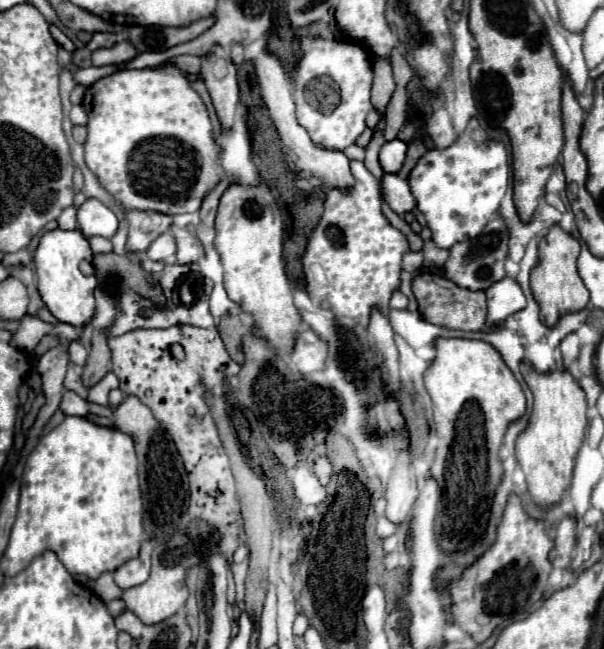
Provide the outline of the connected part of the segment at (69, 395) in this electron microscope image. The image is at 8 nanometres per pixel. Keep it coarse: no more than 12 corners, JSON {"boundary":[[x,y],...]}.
{"boundary":[[65,392],[61,410],[69,416],[87,416],[89,402]]}

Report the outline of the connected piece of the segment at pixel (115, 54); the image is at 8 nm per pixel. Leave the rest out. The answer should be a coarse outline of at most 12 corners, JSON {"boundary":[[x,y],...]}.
{"boundary":[[127,40],[93,52],[93,66],[121,64],[137,56]]}

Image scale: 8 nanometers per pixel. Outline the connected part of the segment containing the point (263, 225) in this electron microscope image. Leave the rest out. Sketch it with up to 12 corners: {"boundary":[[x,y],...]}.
{"boundary":[[231,182],[215,216],[227,296],[293,348],[283,216],[265,182]]}

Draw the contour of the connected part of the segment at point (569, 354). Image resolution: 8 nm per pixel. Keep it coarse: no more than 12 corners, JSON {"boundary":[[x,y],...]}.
{"boundary":[[575,332],[561,340],[559,348],[563,354],[563,366],[579,354],[579,338]]}

